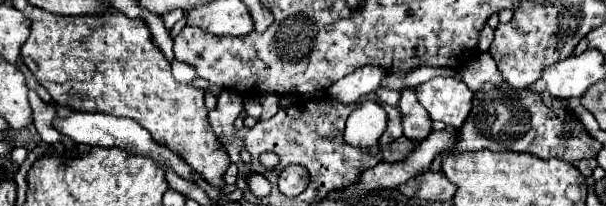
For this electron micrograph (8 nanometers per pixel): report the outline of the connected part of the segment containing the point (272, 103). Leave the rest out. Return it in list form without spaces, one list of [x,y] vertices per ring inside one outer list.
[[[261,93],[258,99],[262,105],[263,111],[260,120],[268,120],[272,118],[280,109],[279,95],[274,93]]]

